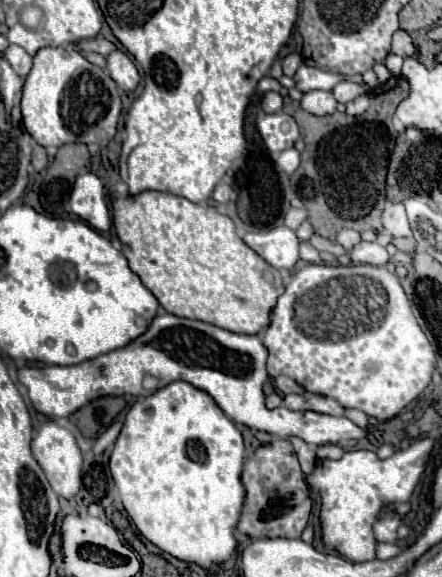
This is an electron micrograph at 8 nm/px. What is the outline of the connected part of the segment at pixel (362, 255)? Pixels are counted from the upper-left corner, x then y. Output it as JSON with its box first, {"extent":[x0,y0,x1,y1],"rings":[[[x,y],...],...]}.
{"extent":[347,241,389,265],"rings":[[[361,241],[353,249],[347,251],[351,263],[369,263],[369,265],[385,265],[389,263],[389,253],[379,243],[367,243]]]}

